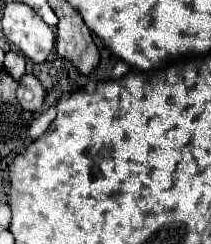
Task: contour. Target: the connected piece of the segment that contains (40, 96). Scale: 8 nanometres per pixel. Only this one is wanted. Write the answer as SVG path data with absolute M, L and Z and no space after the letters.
M23 75L19 79L19 89L17 89L17 99L21 103L23 109L27 111L39 111L45 99L45 89L39 83L39 79L35 75Z

